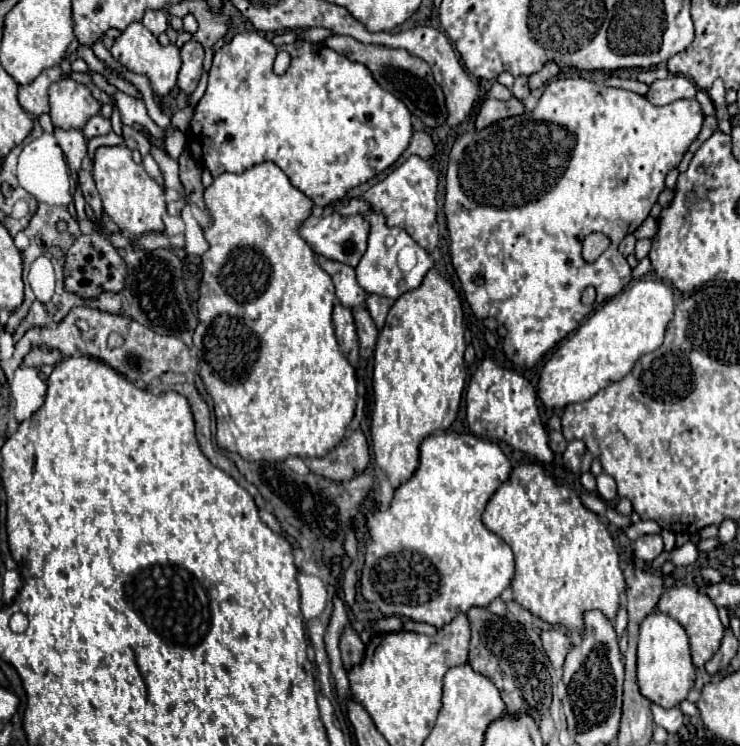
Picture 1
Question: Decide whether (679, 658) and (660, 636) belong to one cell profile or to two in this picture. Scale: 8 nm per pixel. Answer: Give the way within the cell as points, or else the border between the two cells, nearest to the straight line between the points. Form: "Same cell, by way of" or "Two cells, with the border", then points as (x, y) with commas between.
Same cell, by way of (665, 650)

